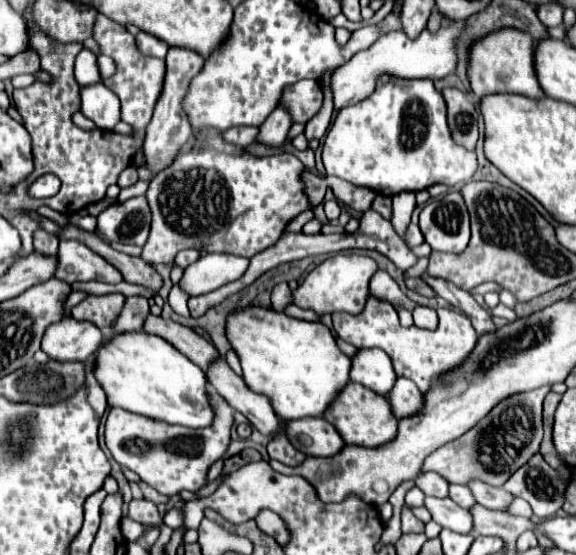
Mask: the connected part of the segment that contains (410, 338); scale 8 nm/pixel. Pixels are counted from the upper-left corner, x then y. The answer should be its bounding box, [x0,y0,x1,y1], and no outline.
[333,294,477,394]

